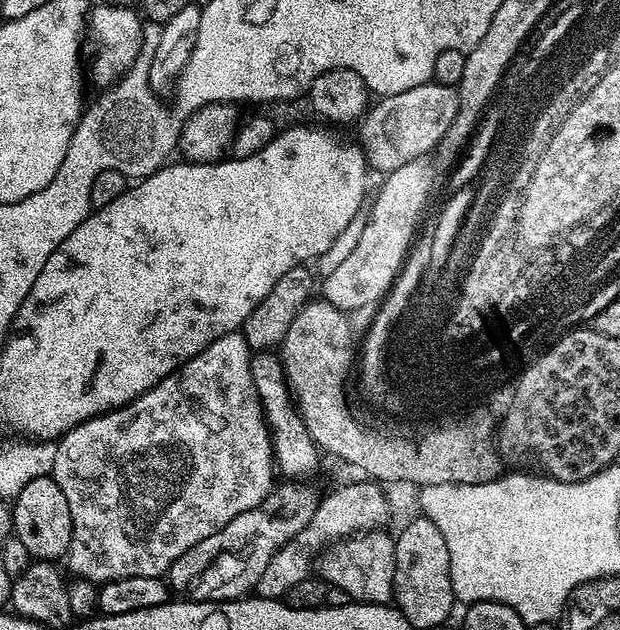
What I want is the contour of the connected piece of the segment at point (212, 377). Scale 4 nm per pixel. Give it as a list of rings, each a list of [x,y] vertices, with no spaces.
[[[229,331],[221,339],[212,341],[209,347],[205,347],[205,351],[201,351],[193,359],[182,362],[174,373],[161,379],[161,383],[145,391],[135,401],[126,402],[119,409],[89,419],[58,438],[57,459],[53,459],[53,476],[57,487],[61,487],[61,495],[65,495],[65,503],[69,503],[69,515],[73,519],[71,548],[67,550],[66,560],[71,561],[72,574],[76,578],[102,583],[113,579],[129,579],[137,575],[163,577],[172,563],[181,555],[185,555],[185,551],[189,551],[189,547],[201,543],[201,539],[209,539],[209,535],[221,531],[221,527],[237,519],[241,511],[257,507],[272,493],[271,480],[277,477],[276,461],[272,452],[271,434],[267,422],[263,420],[263,408],[259,406],[259,396],[253,387],[252,356],[242,332]]]

